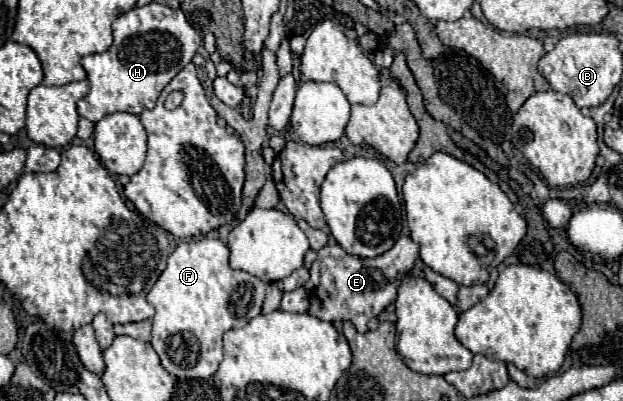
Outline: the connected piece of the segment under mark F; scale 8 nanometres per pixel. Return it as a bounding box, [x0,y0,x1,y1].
[148,239,266,379]

